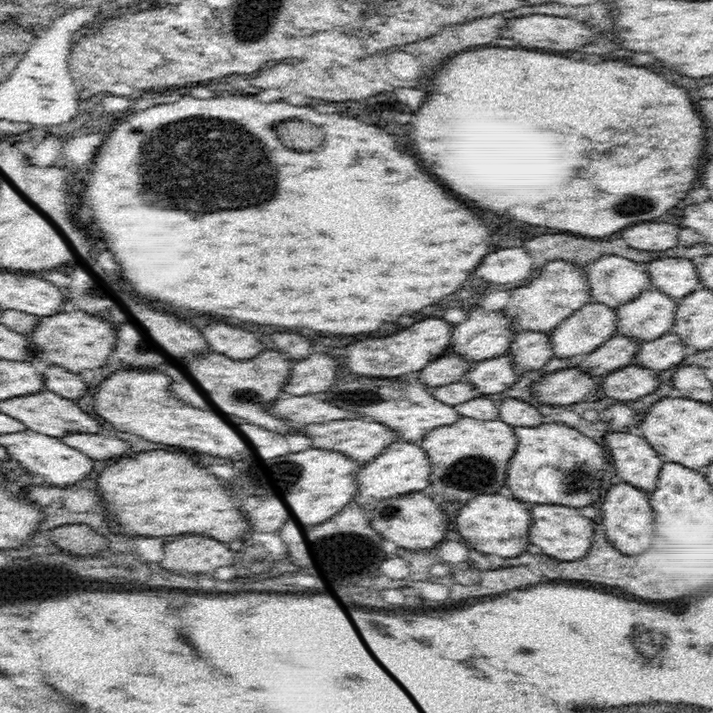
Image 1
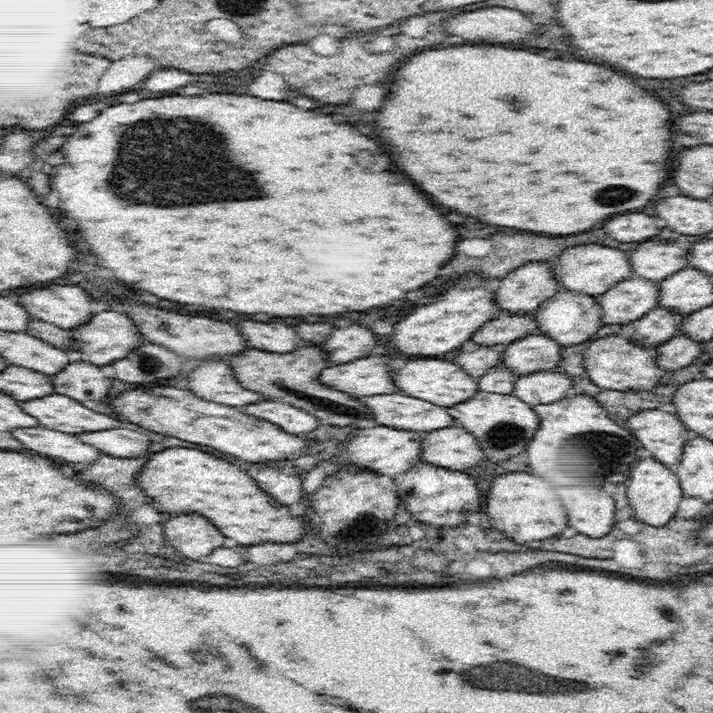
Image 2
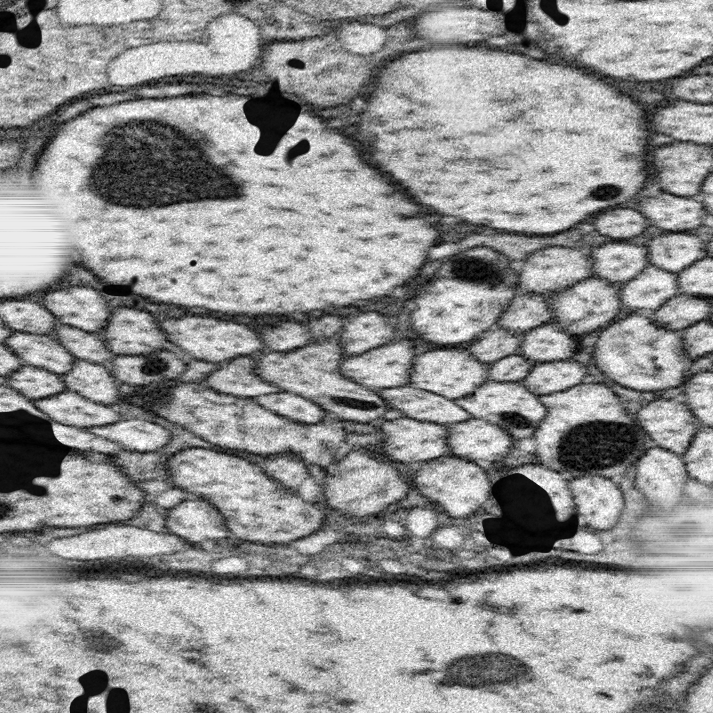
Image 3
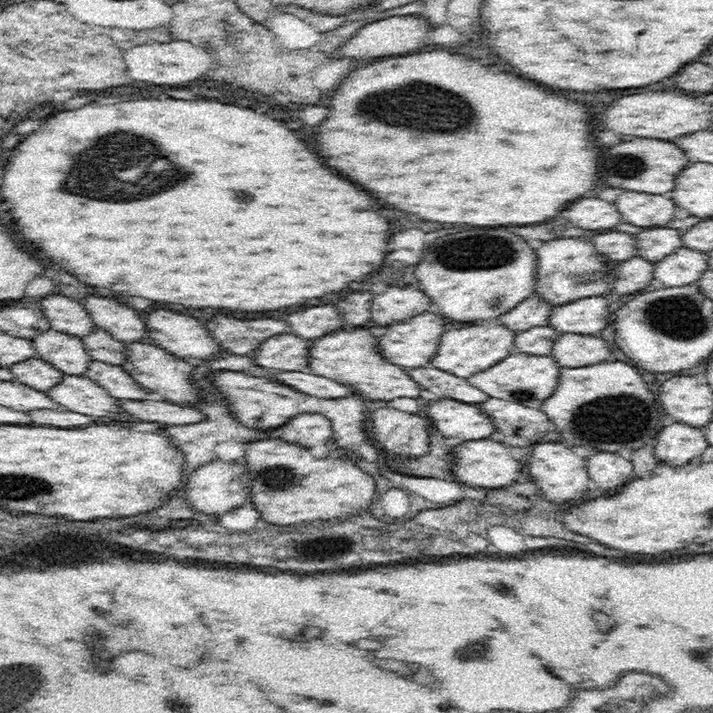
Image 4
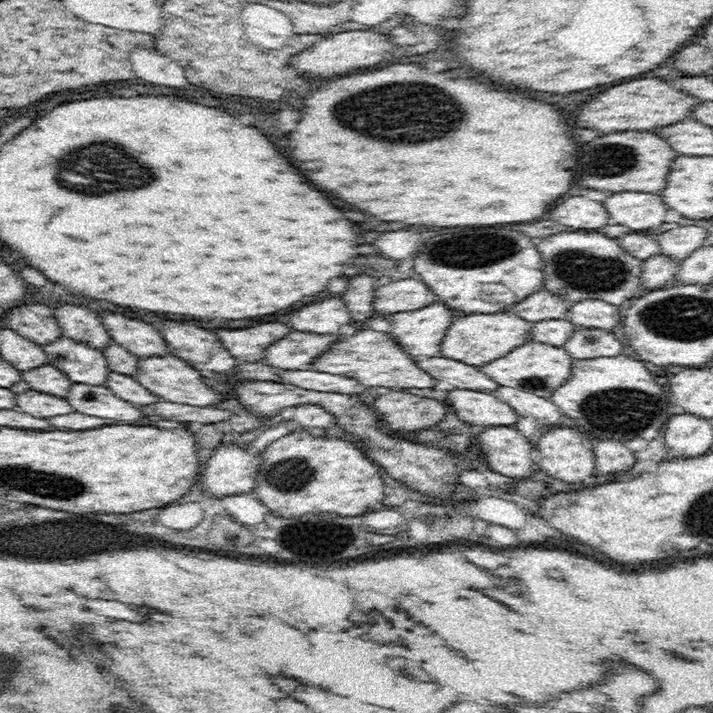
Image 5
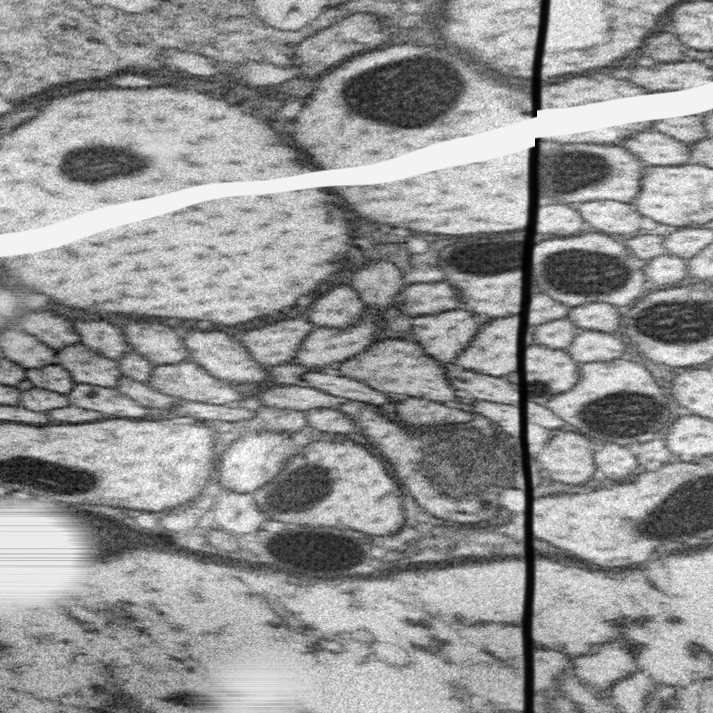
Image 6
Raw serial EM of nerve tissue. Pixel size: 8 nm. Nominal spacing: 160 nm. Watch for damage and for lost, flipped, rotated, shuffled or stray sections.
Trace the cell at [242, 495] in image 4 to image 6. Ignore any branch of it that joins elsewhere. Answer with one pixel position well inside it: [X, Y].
[251, 462]

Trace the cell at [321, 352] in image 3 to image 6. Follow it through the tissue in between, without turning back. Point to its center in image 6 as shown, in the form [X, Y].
[393, 366]

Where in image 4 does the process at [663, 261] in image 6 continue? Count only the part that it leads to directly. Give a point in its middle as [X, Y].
[638, 272]

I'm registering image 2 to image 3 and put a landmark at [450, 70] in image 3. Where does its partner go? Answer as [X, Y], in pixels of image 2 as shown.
[450, 70]

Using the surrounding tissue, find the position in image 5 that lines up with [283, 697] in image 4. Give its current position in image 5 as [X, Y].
[299, 690]

